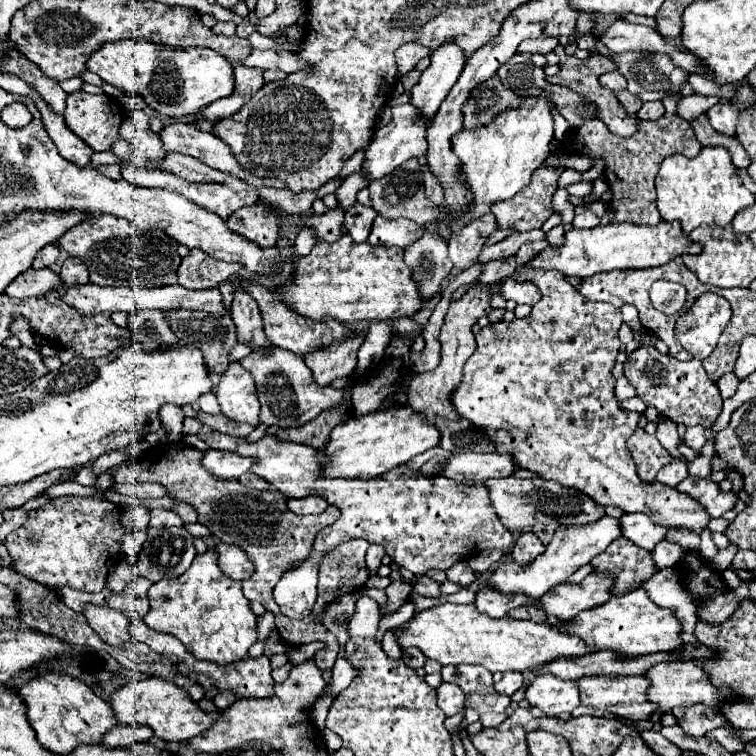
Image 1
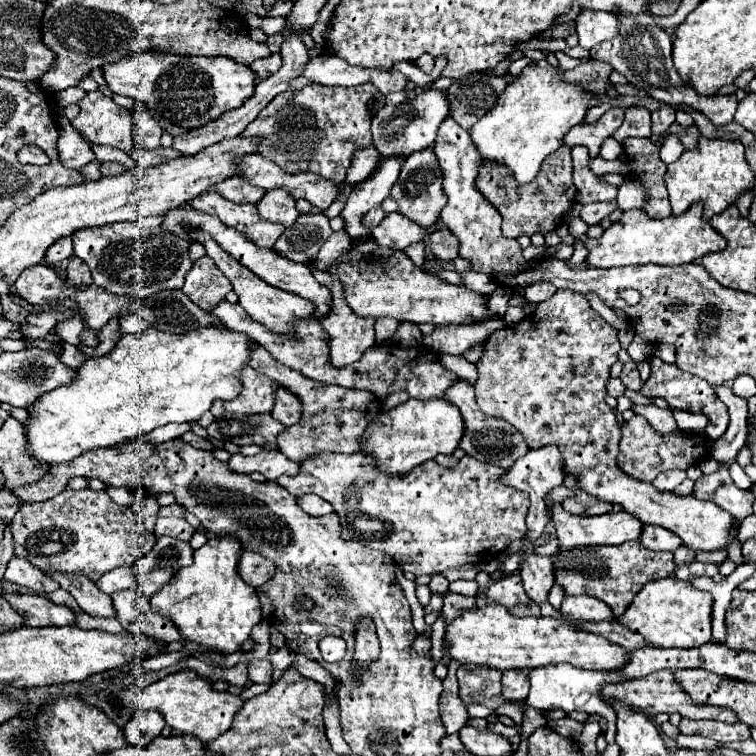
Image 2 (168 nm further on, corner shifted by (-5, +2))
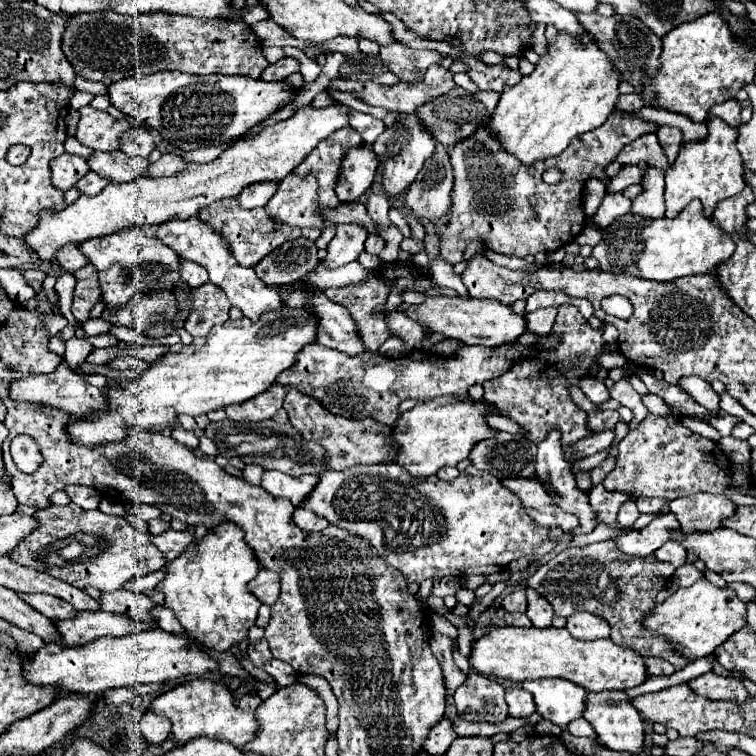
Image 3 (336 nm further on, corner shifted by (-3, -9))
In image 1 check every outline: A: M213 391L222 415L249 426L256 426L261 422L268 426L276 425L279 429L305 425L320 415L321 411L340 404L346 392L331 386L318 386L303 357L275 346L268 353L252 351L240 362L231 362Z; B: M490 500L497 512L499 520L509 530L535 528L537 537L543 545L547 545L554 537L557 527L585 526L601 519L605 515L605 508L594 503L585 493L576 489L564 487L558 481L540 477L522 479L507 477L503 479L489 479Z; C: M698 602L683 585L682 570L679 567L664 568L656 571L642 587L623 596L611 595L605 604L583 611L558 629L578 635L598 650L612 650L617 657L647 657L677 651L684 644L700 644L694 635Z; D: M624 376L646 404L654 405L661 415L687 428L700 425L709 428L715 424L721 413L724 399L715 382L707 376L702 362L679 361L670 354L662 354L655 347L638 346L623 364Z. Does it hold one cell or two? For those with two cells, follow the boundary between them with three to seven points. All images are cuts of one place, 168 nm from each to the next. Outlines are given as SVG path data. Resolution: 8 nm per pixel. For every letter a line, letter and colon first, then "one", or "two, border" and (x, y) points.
A: two, border (240, 362), (253, 379), (259, 404), (260, 421)
B: one
C: two, border (641, 587), (658, 606), (675, 611), (682, 625), (681, 639), (684, 643)
D: one

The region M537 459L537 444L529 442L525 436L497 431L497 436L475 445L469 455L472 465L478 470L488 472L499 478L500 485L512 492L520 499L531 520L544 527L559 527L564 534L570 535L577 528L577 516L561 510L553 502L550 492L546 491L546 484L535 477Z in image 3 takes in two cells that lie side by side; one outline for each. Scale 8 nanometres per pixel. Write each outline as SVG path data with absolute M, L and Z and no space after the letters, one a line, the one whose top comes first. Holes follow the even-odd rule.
M497 431L497 436L475 445L469 455L472 465L488 472L496 478L533 478L536 472L537 444L529 442L525 436Z
M536 477L533 478L503 478L499 479L500 485L507 491L512 492L520 499L520 502L526 509L526 513L531 520L544 527L559 527L564 534L570 535L574 528L577 528L577 516L561 510L553 502L550 492L546 491L546 484L541 483Z

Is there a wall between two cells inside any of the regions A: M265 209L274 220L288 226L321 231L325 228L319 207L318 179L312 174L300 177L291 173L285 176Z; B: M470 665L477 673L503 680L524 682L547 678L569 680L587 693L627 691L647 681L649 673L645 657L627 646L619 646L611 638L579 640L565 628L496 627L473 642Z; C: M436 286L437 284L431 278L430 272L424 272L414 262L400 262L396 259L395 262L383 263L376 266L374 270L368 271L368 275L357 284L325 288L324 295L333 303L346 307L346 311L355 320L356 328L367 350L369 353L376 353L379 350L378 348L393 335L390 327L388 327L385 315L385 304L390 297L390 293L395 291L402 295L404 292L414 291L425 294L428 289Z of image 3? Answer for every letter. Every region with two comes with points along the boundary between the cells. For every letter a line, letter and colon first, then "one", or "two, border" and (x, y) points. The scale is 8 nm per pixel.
A: one
B: one
C: one

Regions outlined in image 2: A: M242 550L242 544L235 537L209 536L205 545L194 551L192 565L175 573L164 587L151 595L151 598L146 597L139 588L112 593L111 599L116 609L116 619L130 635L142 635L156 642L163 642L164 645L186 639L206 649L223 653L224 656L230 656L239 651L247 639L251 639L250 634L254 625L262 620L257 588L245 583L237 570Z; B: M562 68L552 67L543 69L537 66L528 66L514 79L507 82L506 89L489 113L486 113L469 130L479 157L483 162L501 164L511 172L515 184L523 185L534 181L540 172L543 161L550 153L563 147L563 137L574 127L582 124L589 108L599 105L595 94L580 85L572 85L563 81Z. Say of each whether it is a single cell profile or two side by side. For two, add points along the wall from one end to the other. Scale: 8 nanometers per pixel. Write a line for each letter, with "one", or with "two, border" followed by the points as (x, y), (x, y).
A: two, border (150, 598), (150, 607), (155, 612), (165, 616), (176, 627), (181, 638)
B: one

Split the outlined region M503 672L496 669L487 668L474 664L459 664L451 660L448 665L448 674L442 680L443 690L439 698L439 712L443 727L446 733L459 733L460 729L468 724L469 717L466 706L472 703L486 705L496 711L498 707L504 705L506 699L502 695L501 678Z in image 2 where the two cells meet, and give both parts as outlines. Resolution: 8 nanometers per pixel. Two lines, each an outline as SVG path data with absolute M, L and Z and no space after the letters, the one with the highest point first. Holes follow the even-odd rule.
M451 660L448 665L448 674L442 680L443 690L439 698L440 718L447 734L459 733L460 729L469 722L467 703L459 697L458 667L459 663Z
M459 664L457 669L459 697L469 706L472 703L480 703L496 711L506 702L502 695L502 675L503 672L487 666Z

